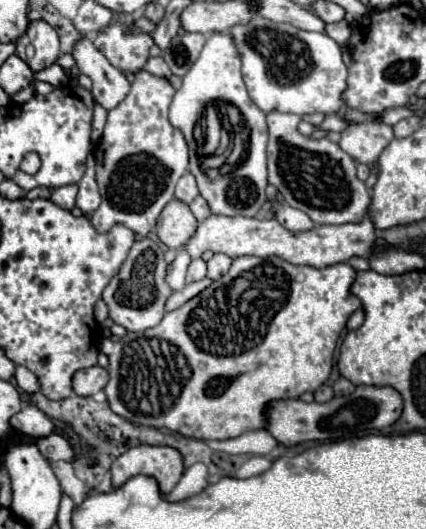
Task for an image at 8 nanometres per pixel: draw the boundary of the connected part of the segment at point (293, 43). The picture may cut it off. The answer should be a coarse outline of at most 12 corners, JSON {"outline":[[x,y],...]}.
{"outline":[[261,16],[229,30],[263,112],[345,108],[327,34]]}

